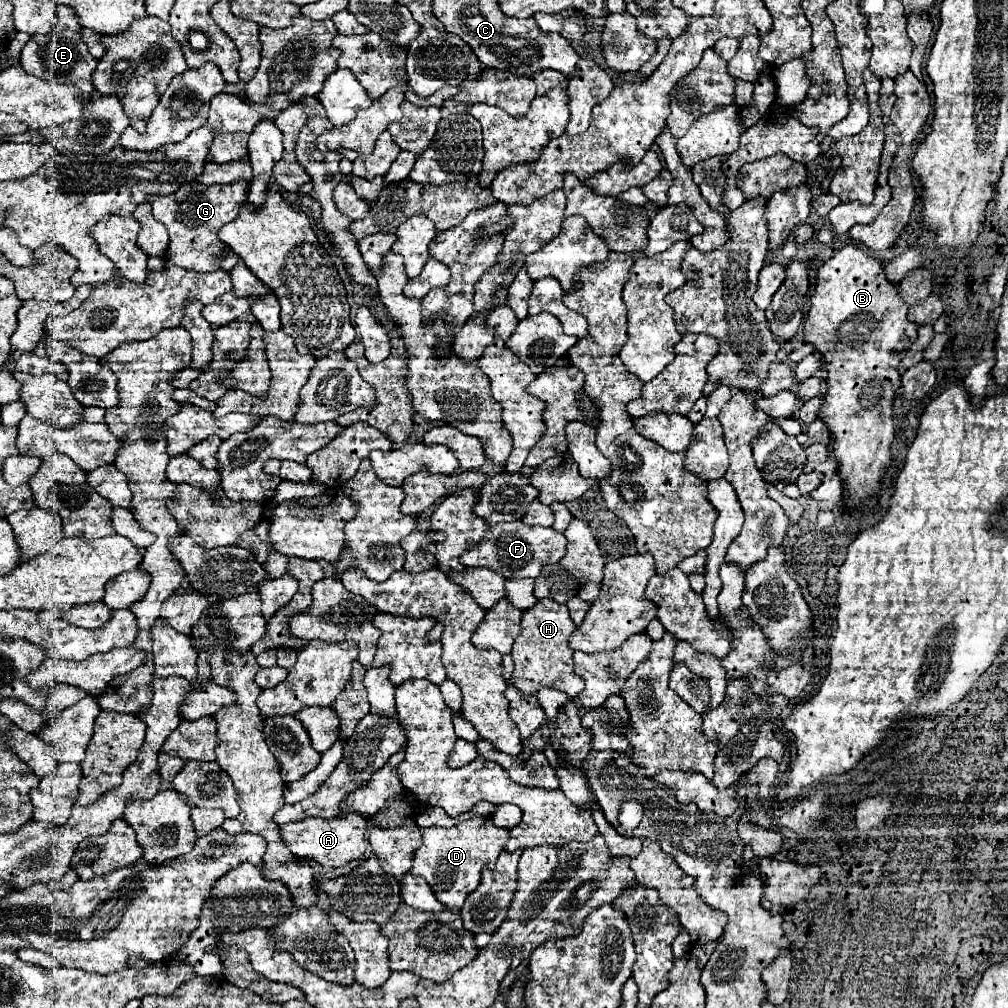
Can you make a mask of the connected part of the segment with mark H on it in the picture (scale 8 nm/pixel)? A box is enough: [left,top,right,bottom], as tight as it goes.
[511,598,583,698]

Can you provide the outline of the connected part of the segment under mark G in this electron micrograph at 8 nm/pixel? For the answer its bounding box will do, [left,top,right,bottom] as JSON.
[145,182,247,272]

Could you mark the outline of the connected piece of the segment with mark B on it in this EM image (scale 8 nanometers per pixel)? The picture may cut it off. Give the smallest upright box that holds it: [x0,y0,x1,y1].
[803,244,917,506]

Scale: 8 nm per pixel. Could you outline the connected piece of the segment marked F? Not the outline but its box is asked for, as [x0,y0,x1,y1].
[461,522,567,580]

